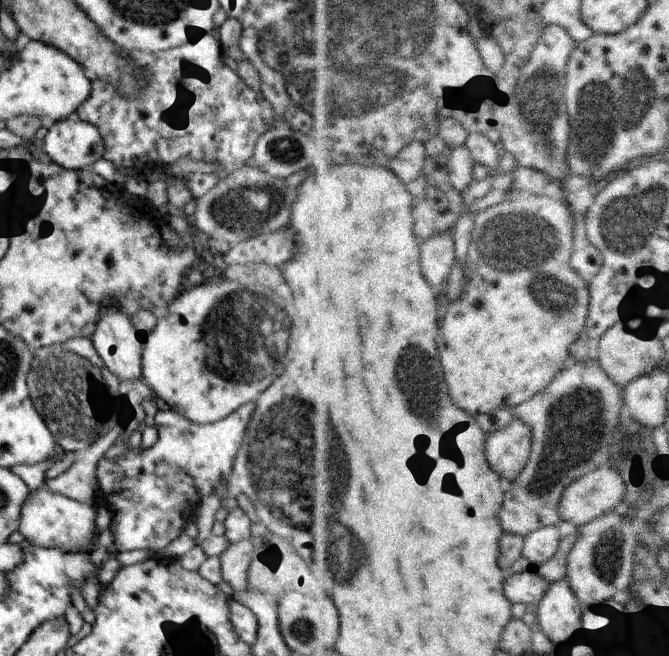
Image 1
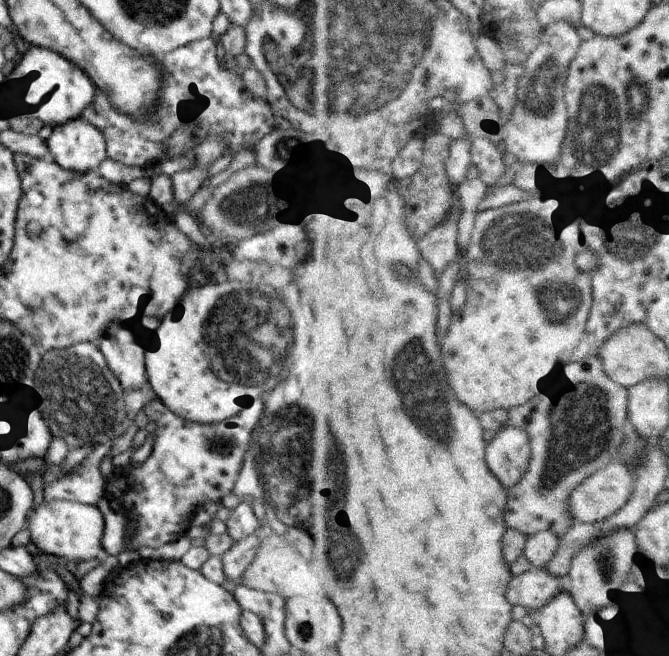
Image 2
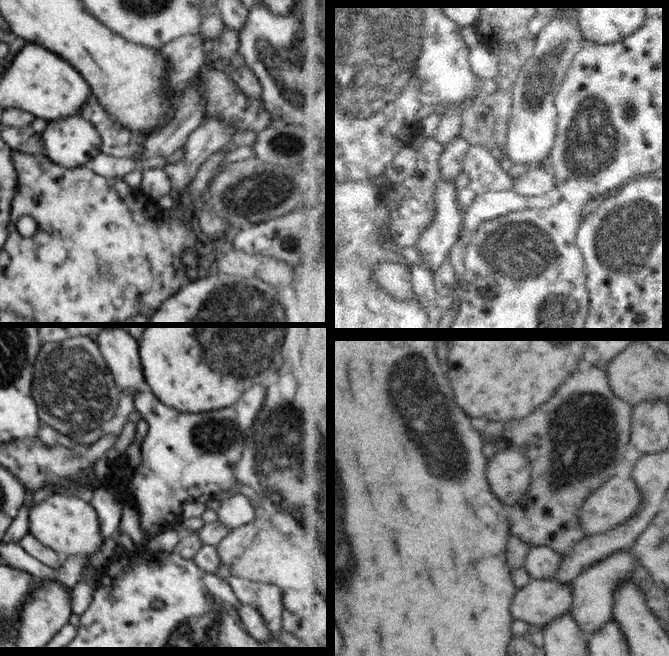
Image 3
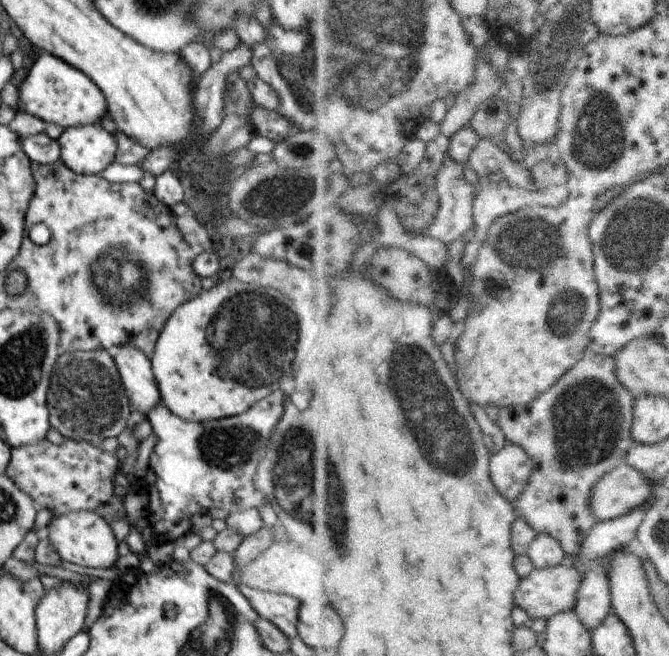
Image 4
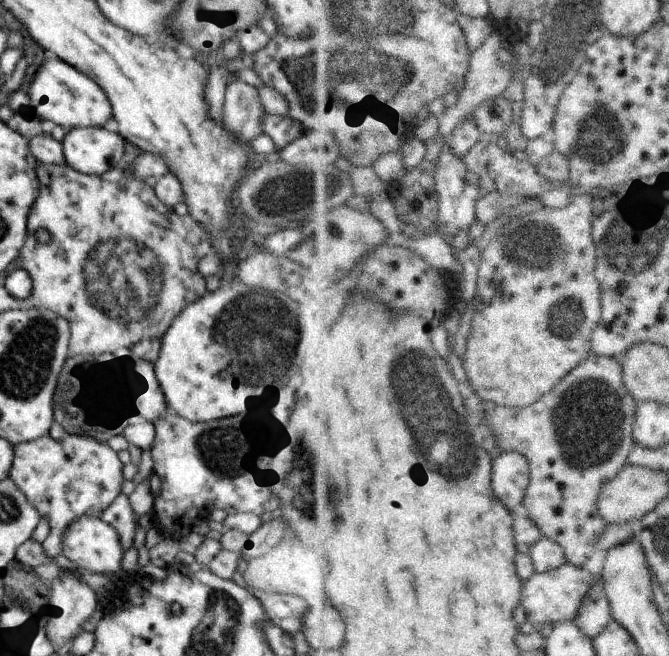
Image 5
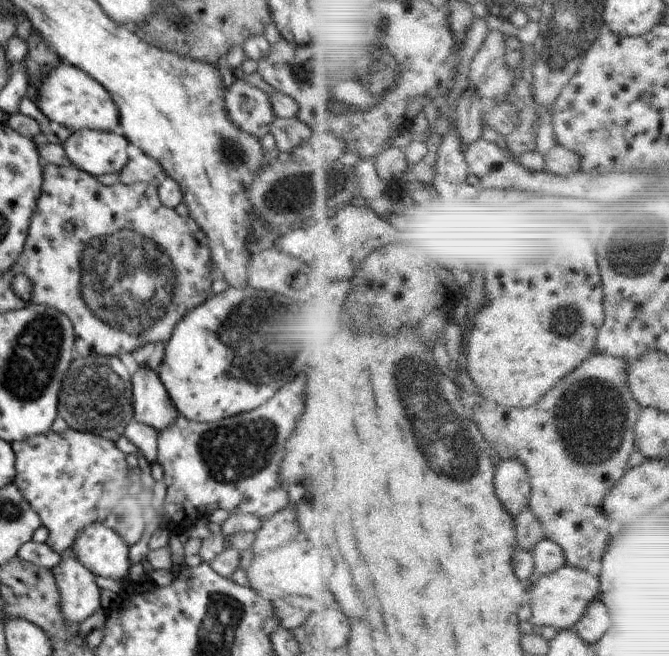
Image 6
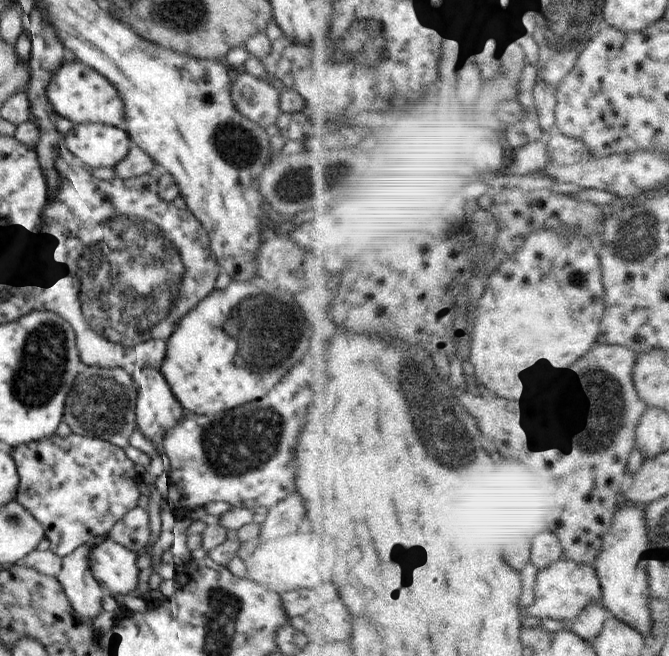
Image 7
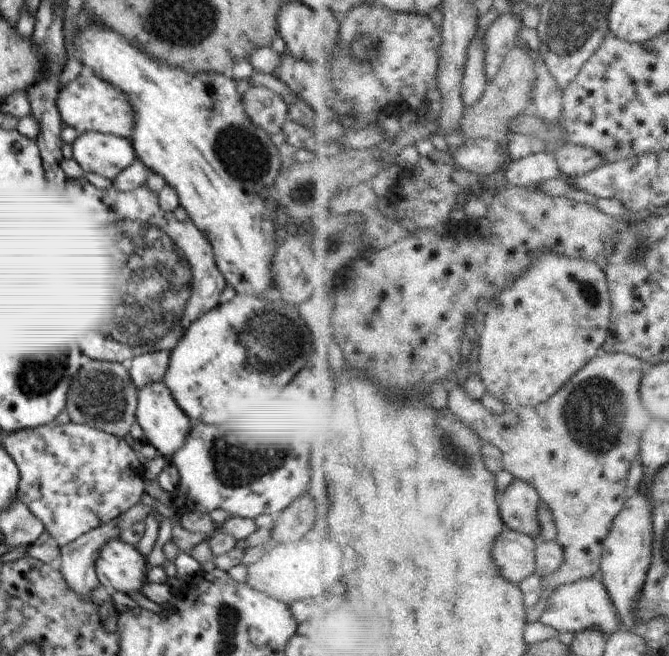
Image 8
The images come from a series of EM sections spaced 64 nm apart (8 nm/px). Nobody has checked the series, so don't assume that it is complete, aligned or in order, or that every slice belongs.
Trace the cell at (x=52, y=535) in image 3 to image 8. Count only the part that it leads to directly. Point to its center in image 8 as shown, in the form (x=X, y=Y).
(x=120, y=568)

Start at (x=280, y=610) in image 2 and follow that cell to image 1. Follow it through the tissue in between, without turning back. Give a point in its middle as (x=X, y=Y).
(x=271, y=650)

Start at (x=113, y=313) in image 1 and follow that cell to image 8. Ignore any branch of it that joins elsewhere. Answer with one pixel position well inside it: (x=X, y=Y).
(x=166, y=426)

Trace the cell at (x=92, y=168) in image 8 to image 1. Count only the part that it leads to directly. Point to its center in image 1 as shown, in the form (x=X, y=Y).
(x=73, y=144)

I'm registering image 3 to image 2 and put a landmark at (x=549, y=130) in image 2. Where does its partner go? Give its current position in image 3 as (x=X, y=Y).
(x=542, y=137)

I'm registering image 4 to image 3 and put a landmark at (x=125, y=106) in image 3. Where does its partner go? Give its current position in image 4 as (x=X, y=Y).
(x=135, y=112)

